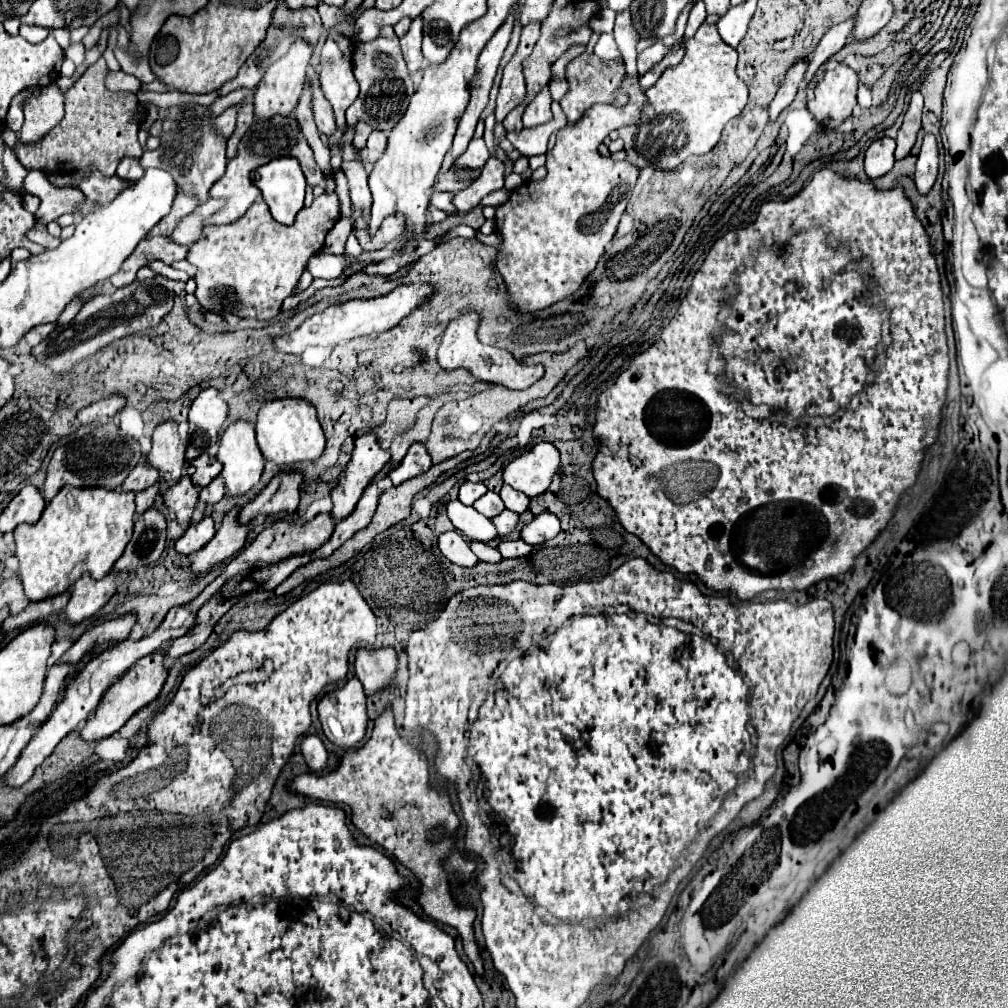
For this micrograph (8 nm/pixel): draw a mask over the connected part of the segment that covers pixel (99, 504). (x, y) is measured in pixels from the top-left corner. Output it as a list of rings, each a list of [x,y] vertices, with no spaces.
[[[63,486],[47,504],[37,524],[19,524],[19,528],[15,528],[15,554],[19,558],[19,576],[27,598],[37,602],[57,596],[85,572],[93,578],[107,576],[133,536],[133,500],[135,492],[119,488]]]

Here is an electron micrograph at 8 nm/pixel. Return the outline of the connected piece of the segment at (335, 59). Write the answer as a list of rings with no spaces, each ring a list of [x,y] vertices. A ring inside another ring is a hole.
[[[327,38],[321,50],[321,88],[335,112],[335,132],[328,140],[328,147],[341,143],[345,122],[345,110],[355,102],[359,84],[351,72],[351,62],[341,54],[339,46]]]

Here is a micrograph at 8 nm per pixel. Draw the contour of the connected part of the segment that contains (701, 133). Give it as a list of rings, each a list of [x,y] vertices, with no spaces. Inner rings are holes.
[[[701,24],[693,38],[685,40],[685,58],[677,66],[667,66],[661,78],[645,92],[647,102],[643,104],[641,116],[637,124],[619,128],[619,136],[625,140],[627,160],[637,168],[645,168],[649,164],[657,164],[659,168],[671,170],[679,166],[685,158],[695,154],[707,154],[719,142],[719,136],[729,120],[741,114],[747,104],[749,90],[743,80],[737,78],[737,52],[729,44],[723,44],[715,24]]]

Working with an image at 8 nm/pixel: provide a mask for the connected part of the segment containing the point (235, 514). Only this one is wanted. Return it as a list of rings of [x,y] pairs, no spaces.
[[[239,508],[229,510],[223,516],[223,522],[221,522],[221,528],[217,530],[217,534],[211,538],[211,542],[207,542],[205,548],[201,548],[195,554],[195,560],[189,568],[193,572],[205,574],[215,564],[221,564],[225,558],[233,556],[235,552],[239,552],[245,546],[249,530],[251,530],[251,524],[239,522]]]

